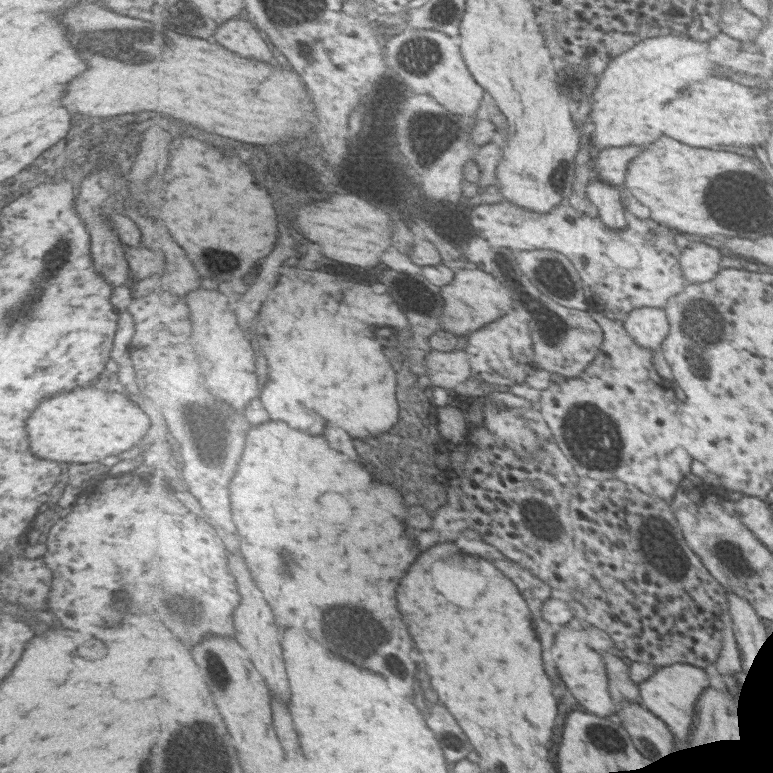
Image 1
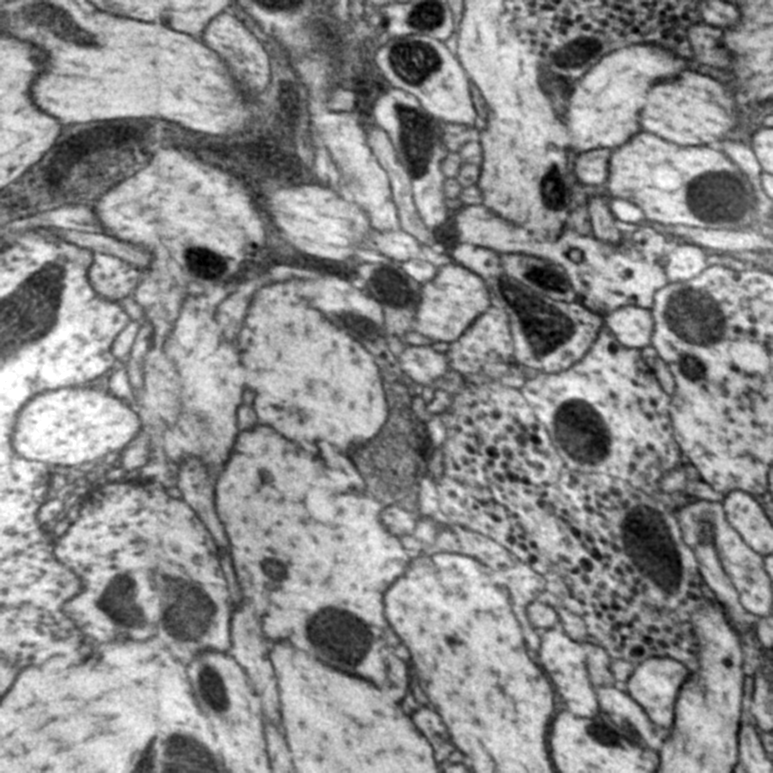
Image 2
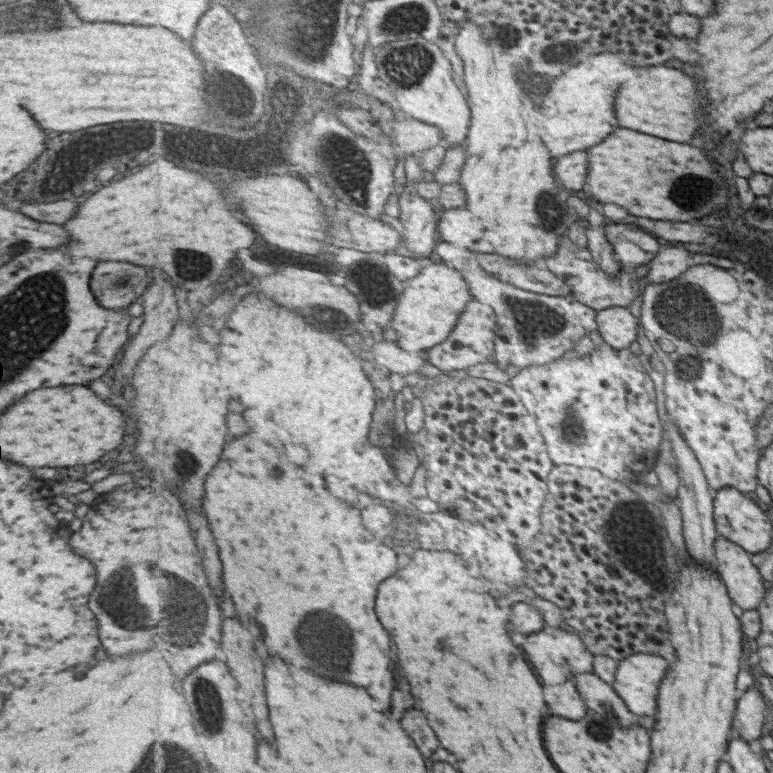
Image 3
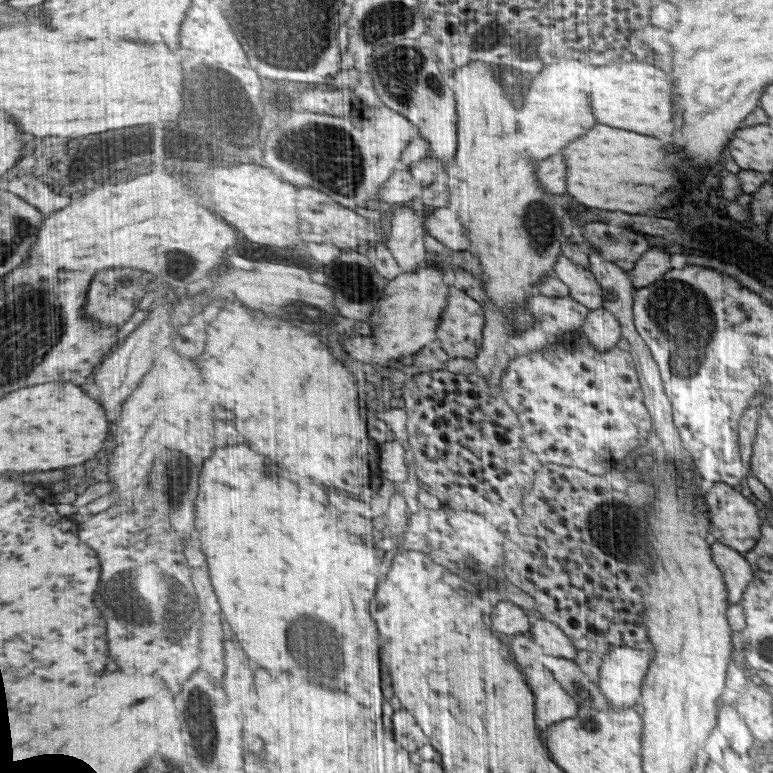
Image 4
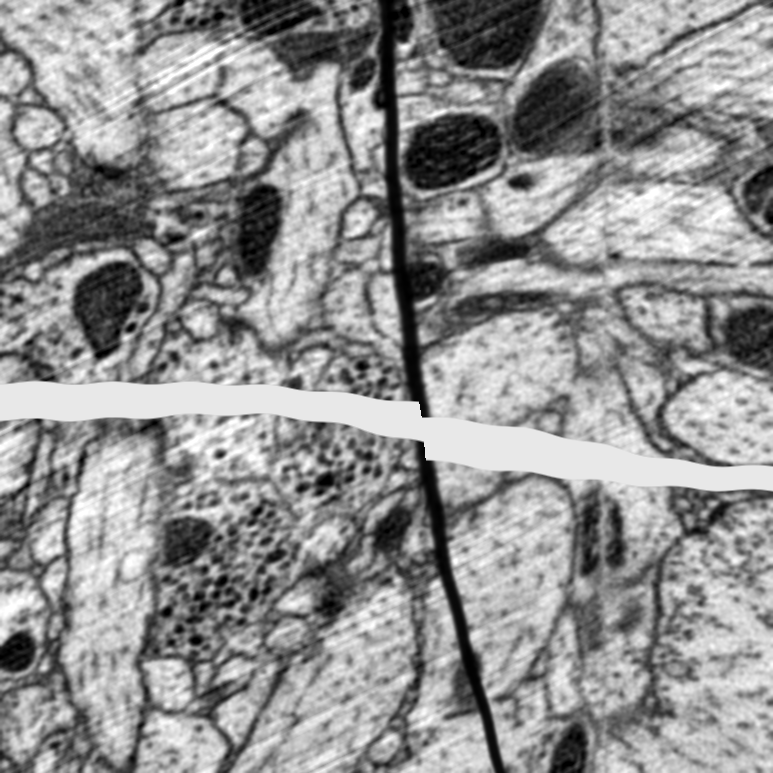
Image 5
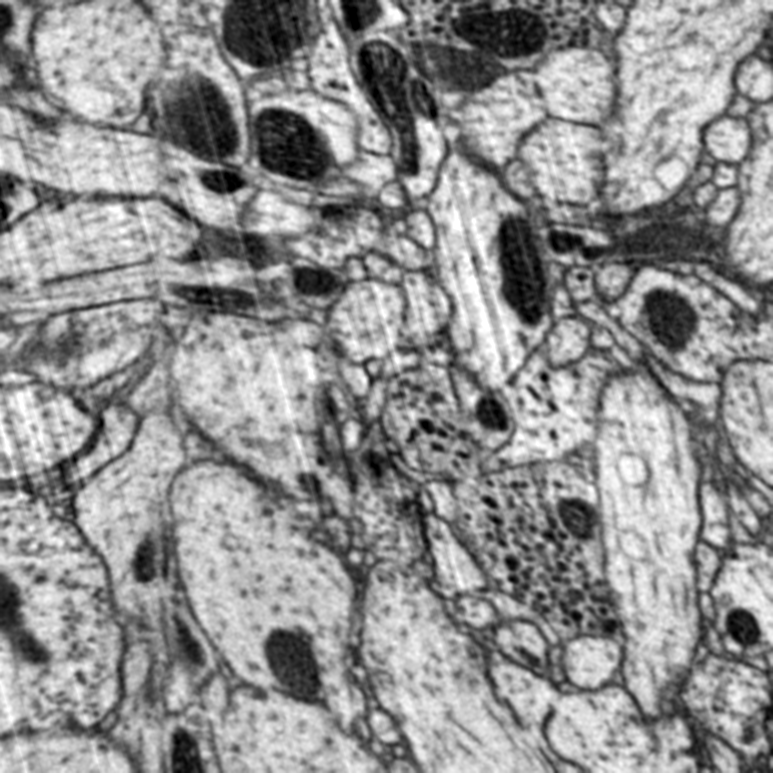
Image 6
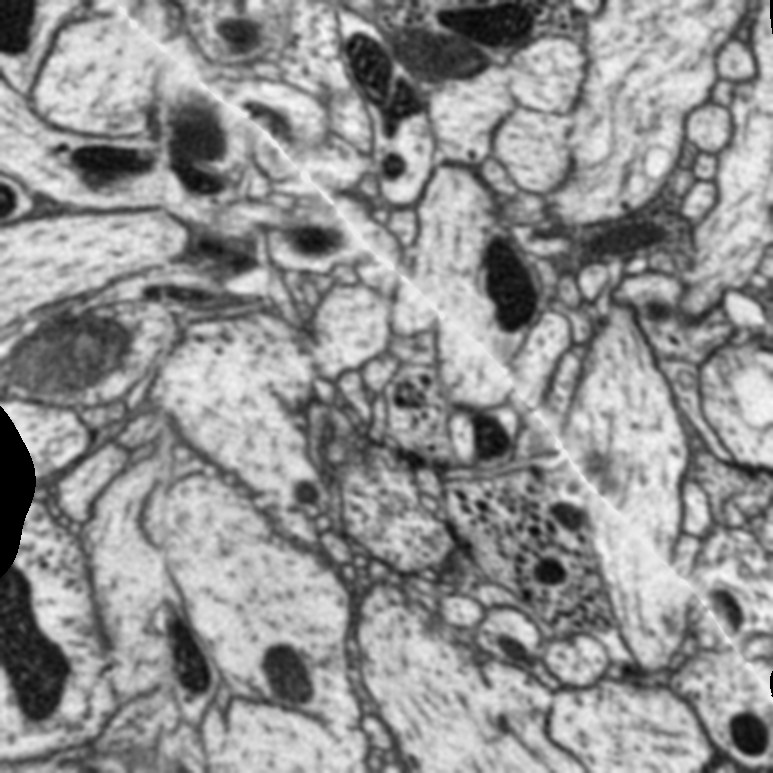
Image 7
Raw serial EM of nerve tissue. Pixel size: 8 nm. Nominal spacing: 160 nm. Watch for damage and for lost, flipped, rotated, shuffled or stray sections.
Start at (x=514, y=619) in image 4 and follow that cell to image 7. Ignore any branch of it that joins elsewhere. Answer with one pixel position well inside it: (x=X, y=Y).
(x=461, y=611)

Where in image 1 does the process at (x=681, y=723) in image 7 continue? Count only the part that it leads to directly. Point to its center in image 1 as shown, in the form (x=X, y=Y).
(x=598, y=763)

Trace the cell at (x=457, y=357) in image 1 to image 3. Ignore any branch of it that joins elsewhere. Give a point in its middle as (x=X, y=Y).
(x=390, y=355)

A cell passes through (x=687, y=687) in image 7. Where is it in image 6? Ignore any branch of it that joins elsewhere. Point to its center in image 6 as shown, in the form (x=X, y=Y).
(x=733, y=699)

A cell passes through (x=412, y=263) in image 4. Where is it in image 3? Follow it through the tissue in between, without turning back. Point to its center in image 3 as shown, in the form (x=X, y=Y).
(x=421, y=224)

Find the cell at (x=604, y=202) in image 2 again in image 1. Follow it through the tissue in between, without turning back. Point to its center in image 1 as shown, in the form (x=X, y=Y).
(x=604, y=196)

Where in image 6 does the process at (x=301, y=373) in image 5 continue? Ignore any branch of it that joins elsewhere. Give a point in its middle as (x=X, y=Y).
(x=487, y=416)

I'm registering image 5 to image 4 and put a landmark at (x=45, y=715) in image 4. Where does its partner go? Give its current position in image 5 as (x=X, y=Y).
(x=722, y=726)

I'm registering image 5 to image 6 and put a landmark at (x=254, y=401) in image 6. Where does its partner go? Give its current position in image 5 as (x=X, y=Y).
(x=504, y=389)

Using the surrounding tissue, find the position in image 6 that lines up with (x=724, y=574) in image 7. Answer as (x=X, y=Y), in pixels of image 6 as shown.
(x=729, y=579)

